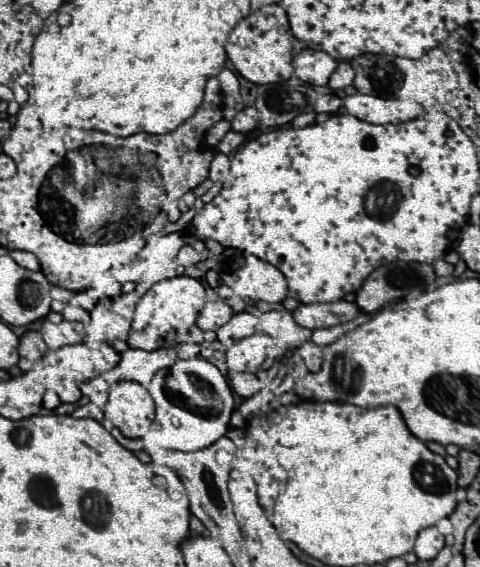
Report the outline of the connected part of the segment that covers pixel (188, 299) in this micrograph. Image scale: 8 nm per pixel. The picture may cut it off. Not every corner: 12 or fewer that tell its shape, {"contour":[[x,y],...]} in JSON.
{"contour":[[180,275],[136,305],[128,345],[160,349],[188,331],[206,289]]}

